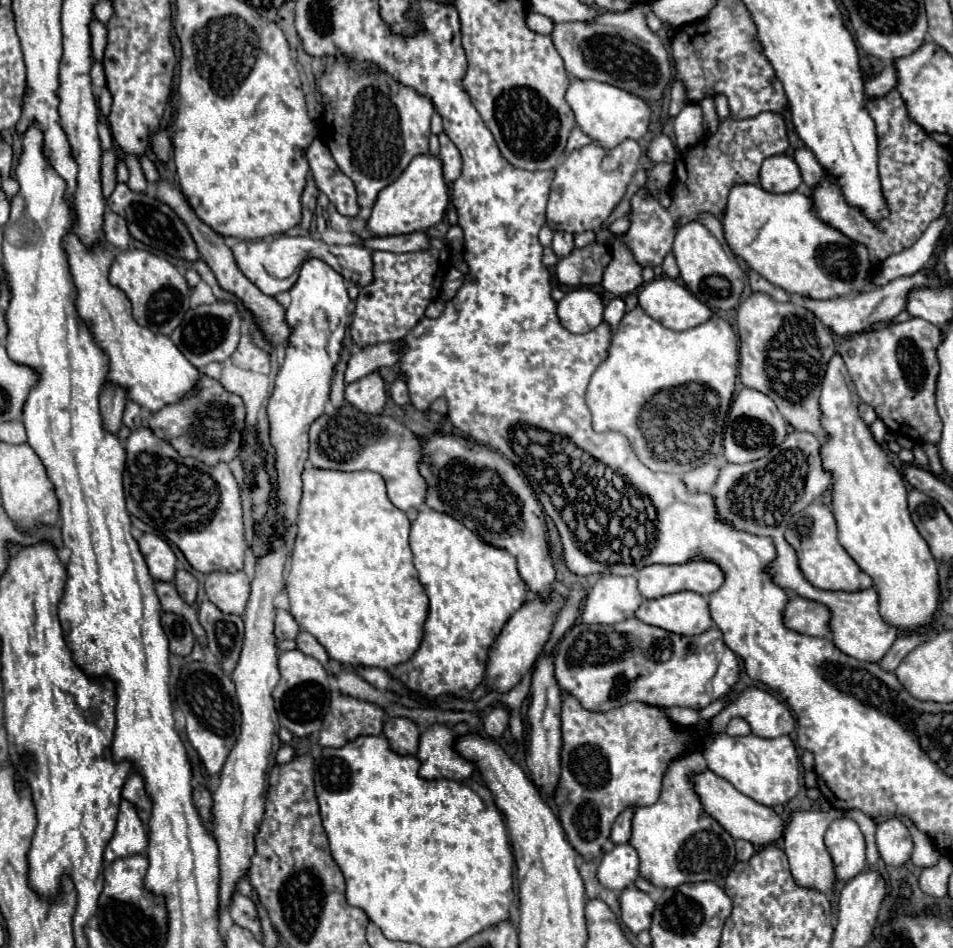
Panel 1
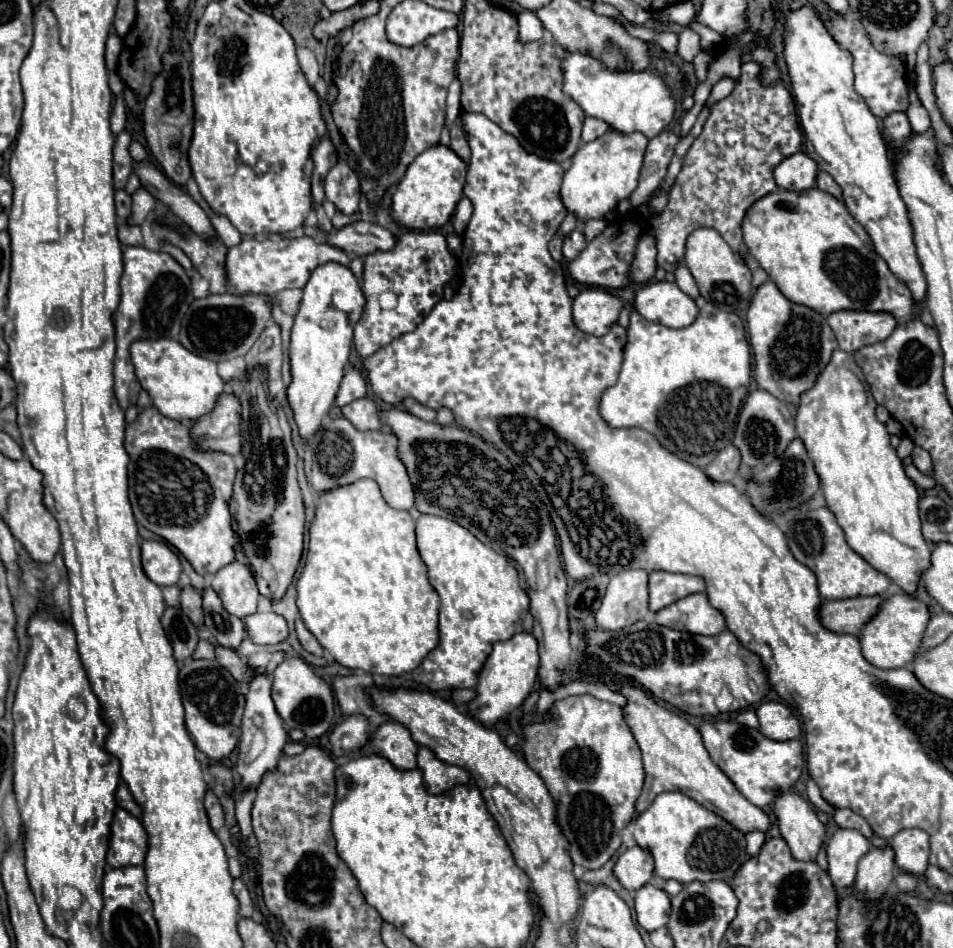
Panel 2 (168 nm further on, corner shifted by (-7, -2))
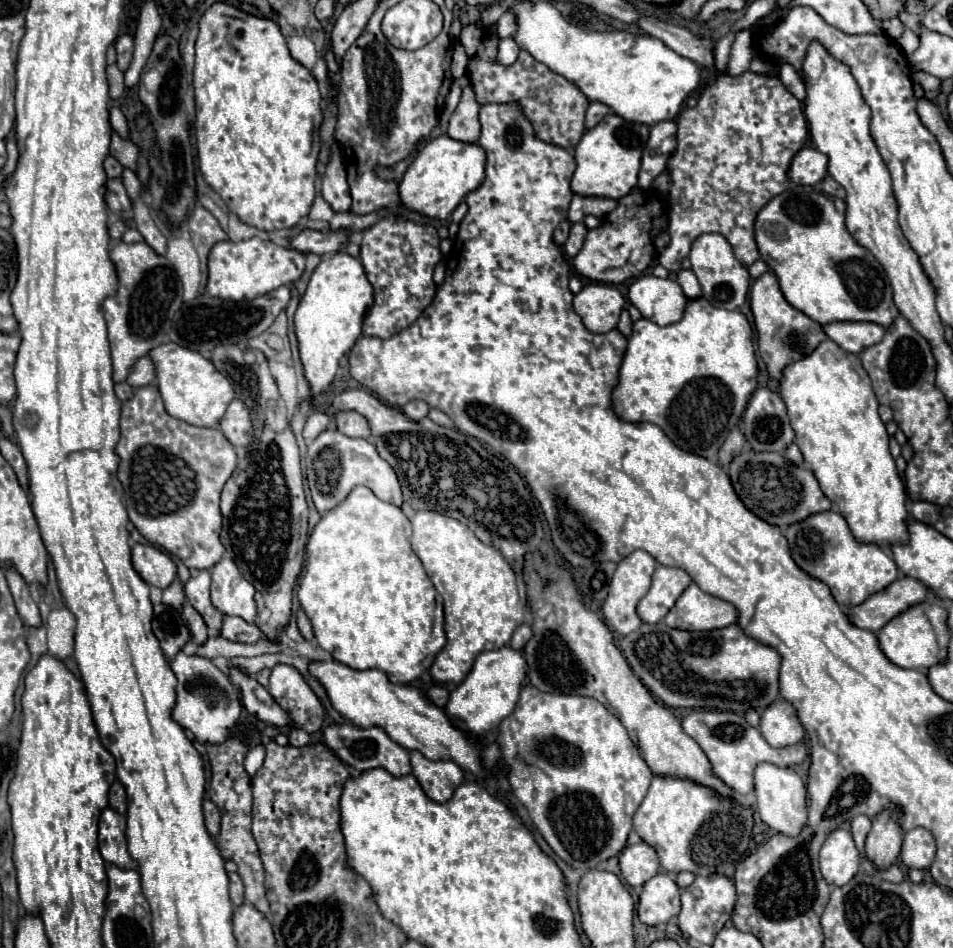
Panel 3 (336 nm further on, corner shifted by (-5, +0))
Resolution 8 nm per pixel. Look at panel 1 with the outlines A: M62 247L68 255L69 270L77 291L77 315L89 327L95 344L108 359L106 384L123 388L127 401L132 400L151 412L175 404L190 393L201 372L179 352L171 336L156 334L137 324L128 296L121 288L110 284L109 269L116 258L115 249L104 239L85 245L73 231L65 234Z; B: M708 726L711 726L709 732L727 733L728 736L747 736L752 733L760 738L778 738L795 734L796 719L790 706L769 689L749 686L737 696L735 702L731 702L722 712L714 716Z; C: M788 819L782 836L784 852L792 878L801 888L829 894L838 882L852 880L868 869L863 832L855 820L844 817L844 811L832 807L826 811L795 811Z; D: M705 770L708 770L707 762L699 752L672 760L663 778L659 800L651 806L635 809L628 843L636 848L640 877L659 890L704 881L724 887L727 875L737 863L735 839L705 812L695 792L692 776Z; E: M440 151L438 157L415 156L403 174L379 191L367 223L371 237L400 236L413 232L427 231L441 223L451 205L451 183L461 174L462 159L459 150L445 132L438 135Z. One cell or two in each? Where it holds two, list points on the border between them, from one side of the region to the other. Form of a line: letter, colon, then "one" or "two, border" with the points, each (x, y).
A: one
B: two, border (725, 732), (725, 727), (734, 717), (744, 719), (752, 732)
C: two, border (843, 817), (835, 819), (826, 828), (823, 837), (824, 846), (834, 866), (837, 882)
D: one
E: two, border (438, 156), (442, 176), (450, 184)

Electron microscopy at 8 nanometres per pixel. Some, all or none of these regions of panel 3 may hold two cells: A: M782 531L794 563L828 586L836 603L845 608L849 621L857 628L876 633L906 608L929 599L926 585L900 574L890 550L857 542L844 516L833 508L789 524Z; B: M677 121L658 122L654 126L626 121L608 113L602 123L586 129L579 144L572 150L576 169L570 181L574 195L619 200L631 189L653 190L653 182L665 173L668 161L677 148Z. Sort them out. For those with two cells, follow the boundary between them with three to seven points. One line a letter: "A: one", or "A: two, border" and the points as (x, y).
A: two, border (901, 575), (886, 587), (869, 595), (860, 603), (852, 605), (846, 610)
B: two, border (650, 127), (640, 157), (636, 186)

